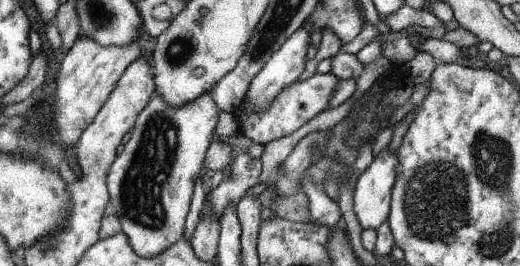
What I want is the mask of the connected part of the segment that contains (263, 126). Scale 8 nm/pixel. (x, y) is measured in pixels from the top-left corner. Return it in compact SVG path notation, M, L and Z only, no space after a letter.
M331 72L326 74L316 73L304 82L295 81L277 96L266 113L245 113L241 117L241 122L238 123L238 128L240 128L242 134L263 146L275 138L286 136L294 130L298 130L300 126L306 124L308 120L314 118L320 112L327 110L334 90L338 88L338 82L340 82L340 79Z

